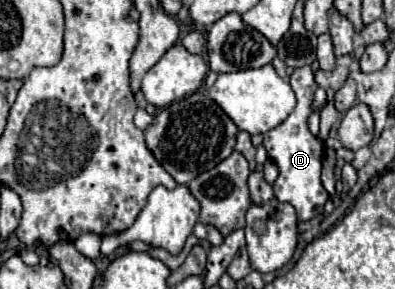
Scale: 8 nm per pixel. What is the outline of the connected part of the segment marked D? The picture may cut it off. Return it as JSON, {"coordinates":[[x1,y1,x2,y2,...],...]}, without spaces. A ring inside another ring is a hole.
{"coordinates":[[304,65,294,69,294,73,290,75,290,85,296,93,296,107,290,113,290,117,286,117,286,121,282,121,278,127,270,129,264,135,264,147,268,151,268,157,278,165,278,179,274,183,274,195,280,201,286,201,290,205,294,205,296,213,298,213,298,221,308,221,314,215,322,213,322,207,328,199,326,189,322,187,320,181,320,171,322,171,322,155,324,155,324,143,322,139,314,137,308,129,308,117,312,113,310,103,314,97,314,91,318,89,318,83,314,81,314,71]]}

